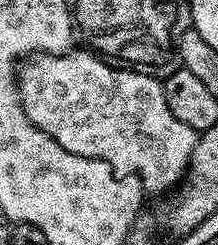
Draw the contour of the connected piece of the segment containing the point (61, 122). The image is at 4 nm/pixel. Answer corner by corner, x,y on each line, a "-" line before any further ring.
91,50
75,51
36,54
22,61
23,69
17,72
19,103
29,122
49,134
53,142
65,146
69,154
100,160
115,169
116,173
137,177
143,183
144,193
170,193
187,174
187,164
195,149
197,133
175,118
173,110
169,110
163,93
163,80
143,70
116,66

